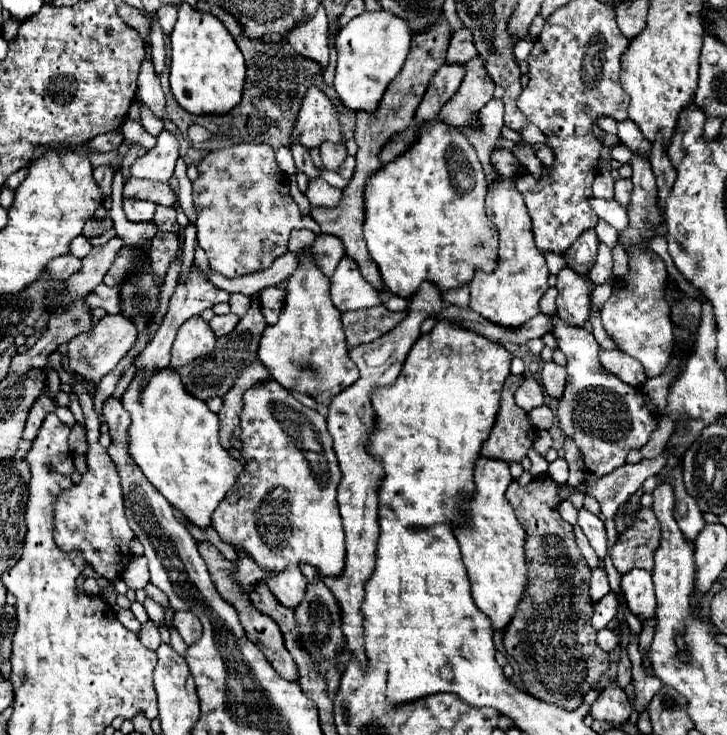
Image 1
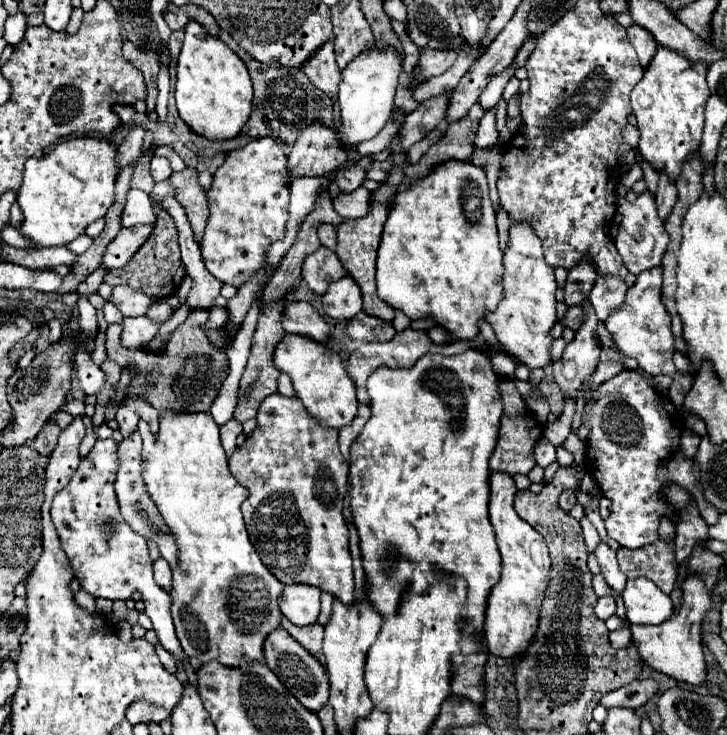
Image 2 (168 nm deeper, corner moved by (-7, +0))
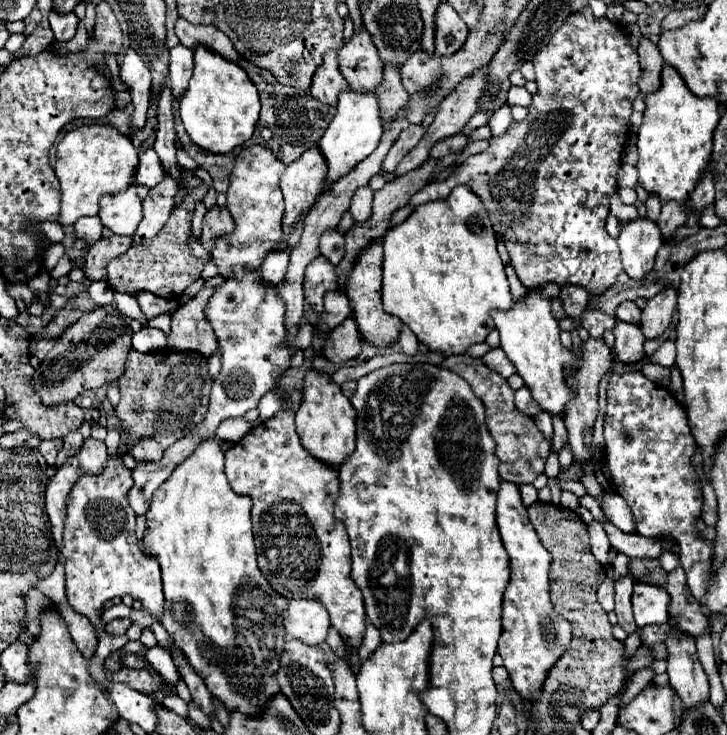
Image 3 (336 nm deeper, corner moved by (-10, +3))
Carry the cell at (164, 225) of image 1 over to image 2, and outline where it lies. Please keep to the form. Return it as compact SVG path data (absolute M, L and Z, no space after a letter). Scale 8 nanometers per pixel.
M159 210L155 228L153 228L151 236L147 238L147 242L129 260L129 266L123 266L121 270L107 272L105 282L111 286L119 286L119 284L131 286L131 288L141 290L143 294L147 294L151 298L167 298L167 296L173 296L177 292L183 276L185 276L185 264L181 262L181 256L179 256L177 228L173 224L173 218L167 212Z

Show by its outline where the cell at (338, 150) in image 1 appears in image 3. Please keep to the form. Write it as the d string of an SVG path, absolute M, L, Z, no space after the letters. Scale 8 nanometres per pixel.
M366 185L366 187L358 187L352 201L350 201L350 213L354 217L354 221L364 221L372 215L372 187Z

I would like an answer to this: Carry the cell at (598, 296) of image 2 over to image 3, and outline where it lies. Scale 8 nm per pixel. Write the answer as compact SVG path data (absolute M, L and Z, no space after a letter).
M624 301L624 303L620 303L618 309L616 309L616 319L638 325L638 323L640 323L640 313L642 313L642 311L638 309L638 305L636 305L634 301Z

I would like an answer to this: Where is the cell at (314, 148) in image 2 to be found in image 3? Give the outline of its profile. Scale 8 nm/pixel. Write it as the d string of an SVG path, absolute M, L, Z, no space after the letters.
M312 145L308 151L300 155L300 159L288 163L286 173L282 175L282 181L280 181L280 189L284 193L284 203L286 203L284 219L282 219L284 235L276 247L286 245L290 225L320 195L326 171L328 171L328 163L318 145Z

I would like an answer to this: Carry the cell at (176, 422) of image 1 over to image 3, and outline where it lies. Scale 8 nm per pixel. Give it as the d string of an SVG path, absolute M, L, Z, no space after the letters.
M216 437L210 439L202 439L198 443L198 447L194 449L194 453L190 457L186 457L174 471L172 475L154 491L152 499L148 501L148 511L146 511L146 531L144 531L144 543L146 543L146 551L148 555L156 557L162 569L162 583L164 583L164 619L162 625L164 629L172 635L172 639L178 643L178 647L184 651L186 659L192 663L192 667L196 667L196 673L204 679L206 687L210 689L212 695L216 695L226 707L240 707L240 711L252 711L252 707L266 707L266 701L280 691L278 681L276 681L276 671L278 671L278 659L282 653L282 645L284 645L284 619L282 619L282 611L284 607L288 607L288 599L282 597L280 593L276 593L268 581L264 579L262 571L258 569L258 561L256 561L256 547L254 547L254 537L252 537L252 525L250 525L250 507L252 507L252 499L248 495L238 495L232 487L230 481L224 473L224 451L220 447L220 441Z

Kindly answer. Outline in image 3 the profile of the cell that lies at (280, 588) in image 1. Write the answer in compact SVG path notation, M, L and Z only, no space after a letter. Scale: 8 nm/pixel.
M290 599L282 617L288 635L308 645L320 645L326 641L330 619L326 607L318 599Z

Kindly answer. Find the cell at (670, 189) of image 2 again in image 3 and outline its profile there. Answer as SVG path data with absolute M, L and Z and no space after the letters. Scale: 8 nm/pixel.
M664 201L662 203L662 213L658 219L658 227L664 235L664 239L672 239L676 235L676 227L684 223L684 209L678 201Z

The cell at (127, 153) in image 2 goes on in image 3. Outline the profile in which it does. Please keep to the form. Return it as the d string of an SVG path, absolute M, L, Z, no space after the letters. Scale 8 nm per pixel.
M128 49L124 55L124 61L120 65L120 77L122 81L130 87L132 103L134 103L134 113L130 117L130 129L142 129L146 123L146 111L150 103L150 69L142 63L138 53L134 49Z

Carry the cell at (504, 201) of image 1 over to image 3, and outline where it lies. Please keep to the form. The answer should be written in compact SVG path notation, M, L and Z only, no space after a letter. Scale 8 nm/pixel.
M532 287L526 291L522 299L516 299L508 311L496 309L492 311L492 319L496 329L500 331L500 347L506 357L516 365L518 375L524 379L526 387L530 387L538 405L548 413L562 415L564 403L572 397L572 391L564 387L564 363L572 359L572 351L560 343L558 321L552 315L550 297L542 295L540 287Z

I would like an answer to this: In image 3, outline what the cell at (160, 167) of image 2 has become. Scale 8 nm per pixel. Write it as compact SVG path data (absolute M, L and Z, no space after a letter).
M146 149L146 151L138 153L138 157L140 157L140 165L138 165L134 183L142 183L146 187L154 187L156 183L160 183L164 179L164 169L162 169L162 163L160 163L156 151Z

